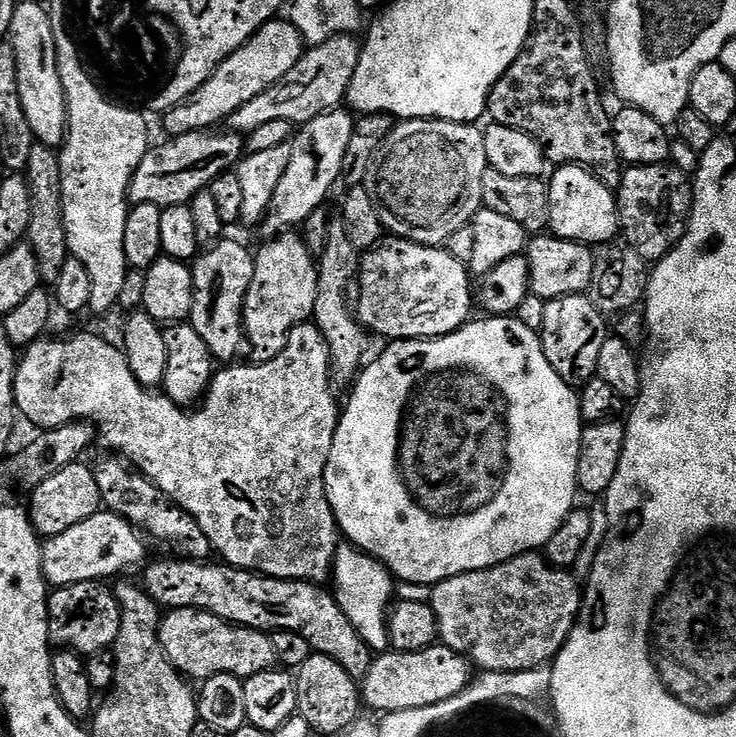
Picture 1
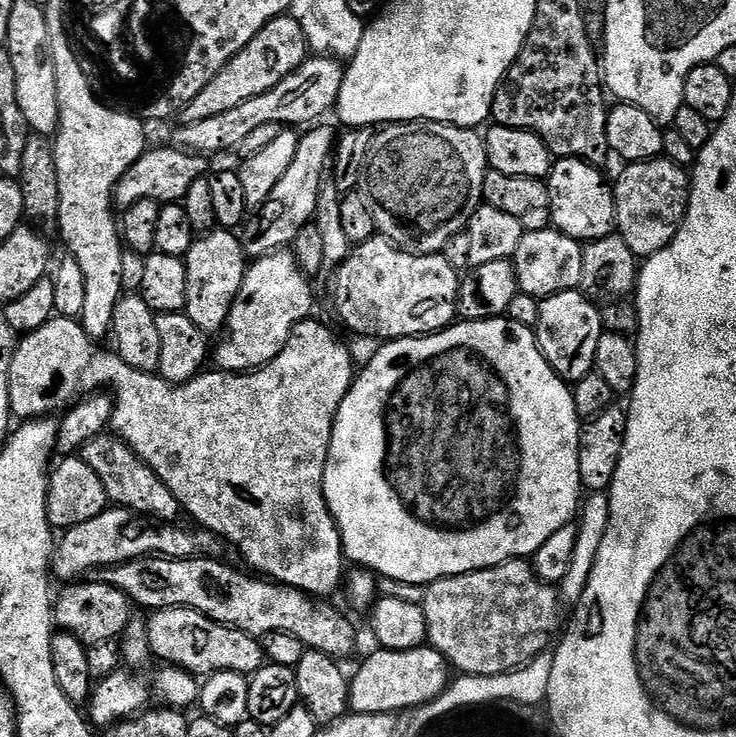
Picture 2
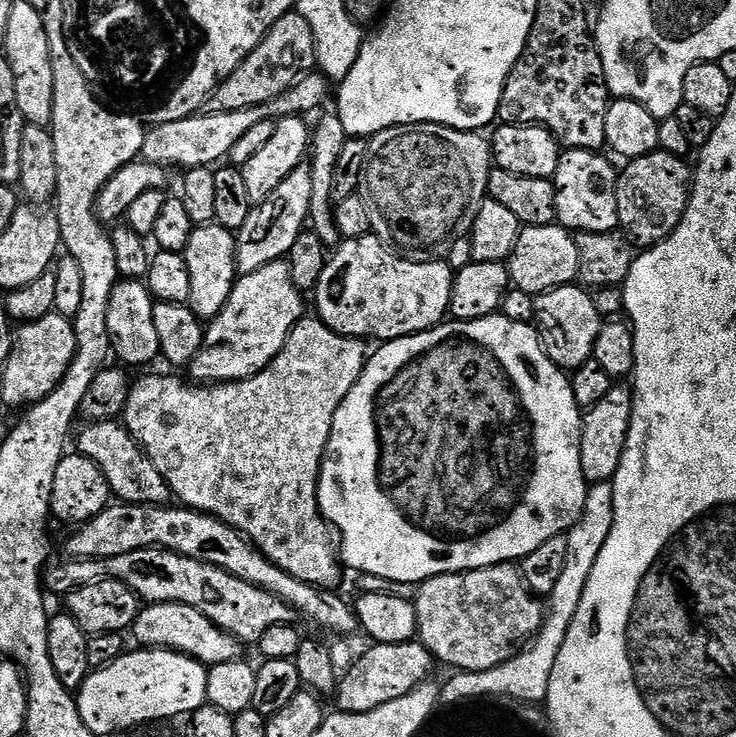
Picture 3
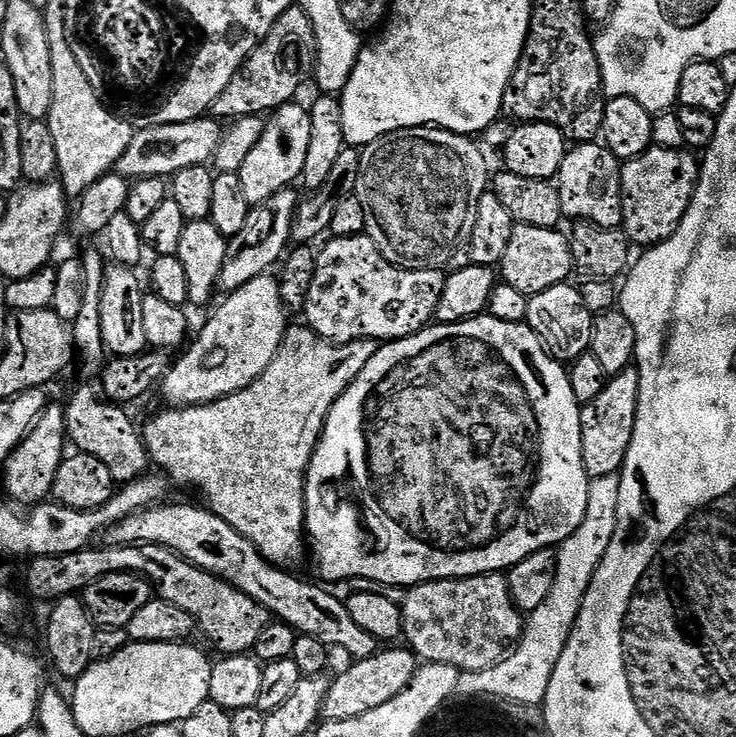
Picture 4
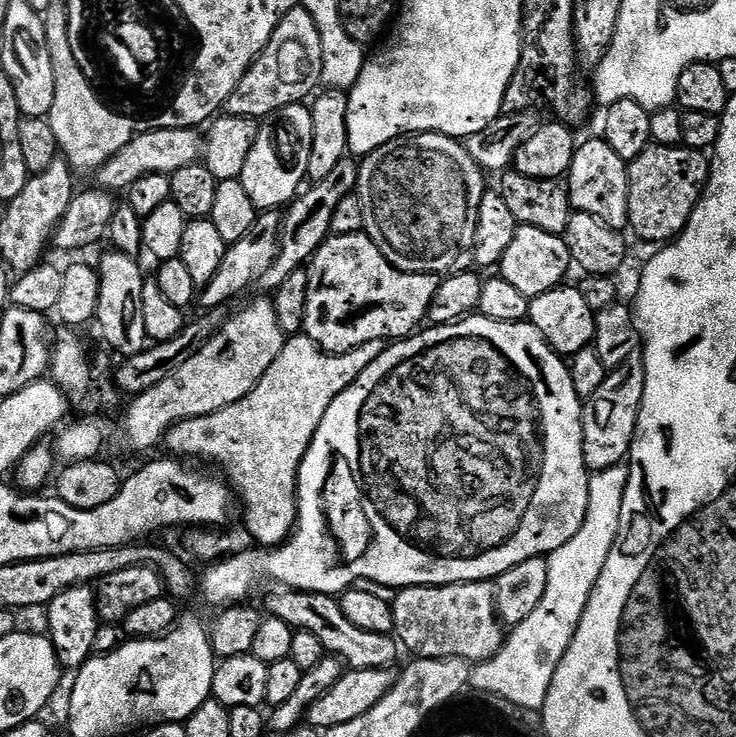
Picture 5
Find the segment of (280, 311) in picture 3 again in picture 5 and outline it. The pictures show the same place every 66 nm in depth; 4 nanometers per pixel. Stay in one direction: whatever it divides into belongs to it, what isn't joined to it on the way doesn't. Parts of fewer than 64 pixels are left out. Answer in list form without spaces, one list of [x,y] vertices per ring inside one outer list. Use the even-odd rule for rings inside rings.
[[[271,299],[256,300],[225,319],[219,332],[194,354],[174,374],[162,378],[158,386],[150,386],[148,390],[131,397],[132,405],[124,416],[124,432],[128,435],[128,444],[138,451],[144,452],[167,437],[168,429],[180,420],[198,418],[206,414],[214,414],[250,394],[254,386],[270,370],[270,362],[278,358],[282,350],[286,334],[282,326],[278,326],[278,314],[274,314]]]

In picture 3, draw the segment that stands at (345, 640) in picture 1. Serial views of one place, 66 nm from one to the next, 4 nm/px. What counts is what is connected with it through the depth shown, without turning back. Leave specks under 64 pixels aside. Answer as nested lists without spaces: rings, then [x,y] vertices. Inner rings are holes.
[[[143,548],[134,550],[130,554],[118,554],[114,558],[101,560],[68,558],[65,561],[65,564],[54,565],[53,563],[42,577],[45,589],[49,593],[57,592],[60,598],[66,598],[82,586],[94,586],[94,582],[99,580],[117,580],[133,588],[141,601],[148,604],[178,602],[186,606],[194,606],[194,610],[206,614],[210,622],[214,622],[245,645],[255,645],[259,642],[262,634],[270,630],[270,626],[291,624],[294,620],[291,606],[282,602],[282,598],[248,582],[242,582],[240,578],[234,578],[234,574],[226,574],[226,570],[218,570],[218,566],[210,566],[167,552],[165,548]]]

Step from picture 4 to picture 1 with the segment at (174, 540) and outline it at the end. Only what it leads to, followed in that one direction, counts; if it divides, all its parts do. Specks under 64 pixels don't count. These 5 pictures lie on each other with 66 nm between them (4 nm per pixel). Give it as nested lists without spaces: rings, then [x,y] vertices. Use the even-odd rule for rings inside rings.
[[[101,510],[86,522],[62,530],[62,534],[47,537],[42,544],[44,579],[53,589],[74,586],[78,582],[104,582],[107,576],[116,576],[131,564],[145,563],[144,540],[139,528],[134,527],[124,516]],[[144,560],[144,561],[143,561]]]

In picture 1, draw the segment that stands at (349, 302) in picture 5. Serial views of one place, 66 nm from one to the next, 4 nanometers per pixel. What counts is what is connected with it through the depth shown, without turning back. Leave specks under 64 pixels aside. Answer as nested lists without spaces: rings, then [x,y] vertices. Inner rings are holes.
[[[403,238],[385,239],[363,253],[358,273],[360,293],[354,296],[356,319],[369,333],[388,336],[389,341],[432,340],[435,336],[445,336],[469,323],[473,315],[474,288],[471,283],[468,285],[468,280],[470,272],[465,261],[459,256],[453,256],[447,247],[416,244],[413,240]]]

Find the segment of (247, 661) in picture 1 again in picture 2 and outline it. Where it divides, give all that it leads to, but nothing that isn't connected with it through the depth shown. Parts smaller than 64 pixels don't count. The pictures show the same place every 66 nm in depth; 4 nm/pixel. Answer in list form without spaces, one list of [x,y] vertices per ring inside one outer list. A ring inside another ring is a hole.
[[[157,608],[147,617],[148,641],[153,657],[165,665],[182,668],[197,678],[213,676],[215,672],[240,672],[246,677],[266,662],[264,645],[257,637],[237,628],[219,624],[193,608]]]

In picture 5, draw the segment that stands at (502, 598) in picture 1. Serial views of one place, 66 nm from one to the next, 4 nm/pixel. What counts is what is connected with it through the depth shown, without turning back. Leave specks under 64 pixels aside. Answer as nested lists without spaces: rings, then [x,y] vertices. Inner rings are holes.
[[[489,581],[401,588],[391,606],[395,639],[407,651],[409,648],[413,657],[421,660],[458,658],[475,666],[494,658],[504,644],[506,628],[496,614],[496,590]]]

